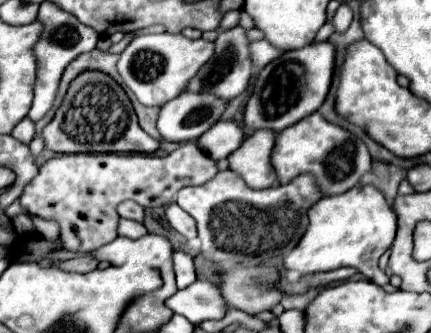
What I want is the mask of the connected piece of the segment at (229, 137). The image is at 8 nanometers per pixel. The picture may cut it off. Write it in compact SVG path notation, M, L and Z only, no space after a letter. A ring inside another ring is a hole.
M220 120L208 132L204 132L204 136L198 138L198 144L214 160L220 160L220 158L228 158L236 148L240 148L244 138L246 138L246 132L244 128L240 128L238 122Z

